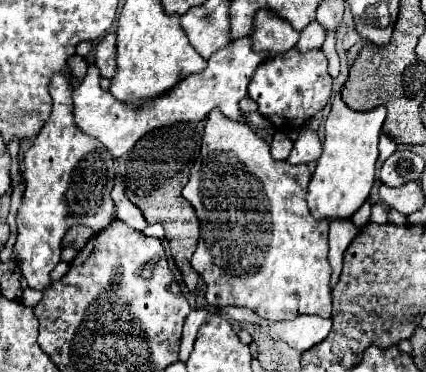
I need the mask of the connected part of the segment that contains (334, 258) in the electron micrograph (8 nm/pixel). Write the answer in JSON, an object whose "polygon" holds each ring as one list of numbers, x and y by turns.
{"polygon":[[334,220,330,222,330,254,328,254,328,262,332,266,332,276,330,276,330,284,332,288,336,286,342,272,344,252,350,246,350,242,356,238,358,228,354,226,354,222,348,220]]}

